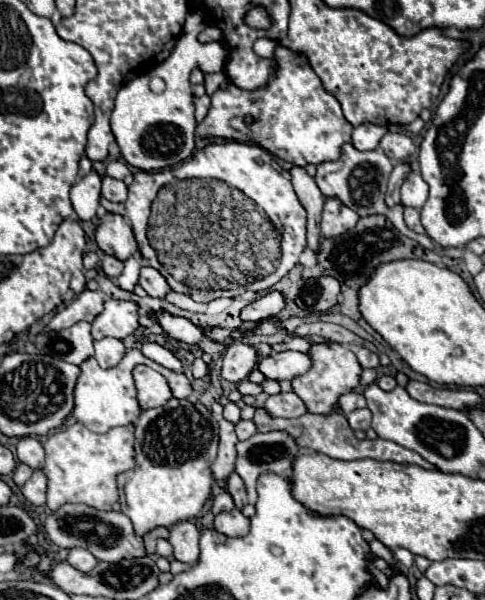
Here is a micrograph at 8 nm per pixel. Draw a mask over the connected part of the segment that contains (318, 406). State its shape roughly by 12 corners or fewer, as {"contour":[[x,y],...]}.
{"contour":[[314,342],[312,368],[292,378],[310,414],[342,414],[340,396],[360,388],[348,346]]}

